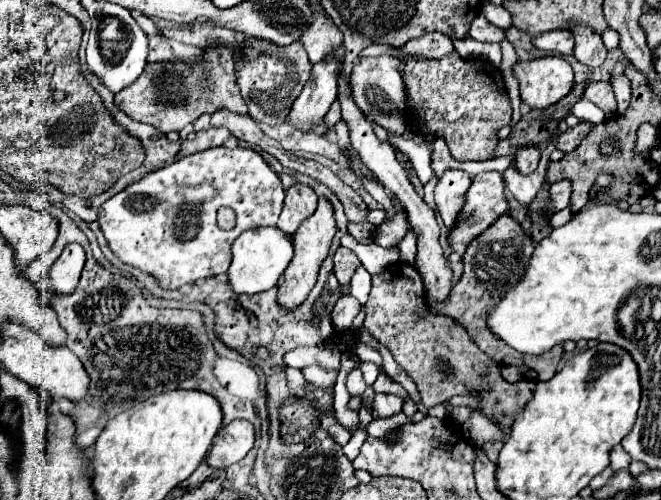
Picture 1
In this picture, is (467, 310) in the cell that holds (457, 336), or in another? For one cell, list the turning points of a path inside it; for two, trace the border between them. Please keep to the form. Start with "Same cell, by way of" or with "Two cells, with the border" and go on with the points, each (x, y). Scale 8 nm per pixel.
Two cells, with the border (436, 315), (449, 316), (456, 320), (456, 322), (459, 322), (468, 331), (470, 338), (473, 338), (473, 341), (482, 350)

